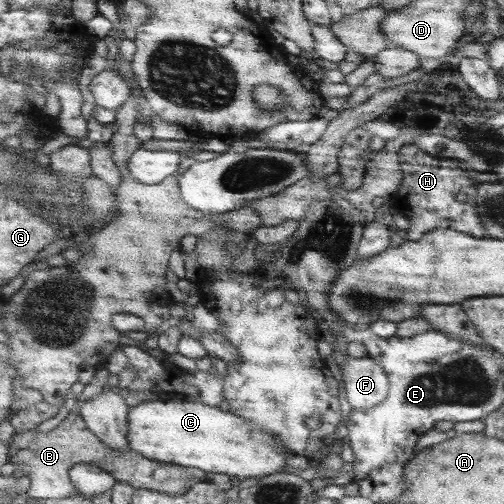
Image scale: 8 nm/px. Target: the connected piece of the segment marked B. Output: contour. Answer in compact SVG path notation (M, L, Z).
M71 412L66 420L50 432L15 432L10 443L8 458L16 469L29 478L27 496L31 498L60 499L79 493L71 481L71 469L75 465L97 465L109 472L117 481L136 489L152 490L168 495L187 494L192 486L205 482L207 472L194 467L158 462L135 450L117 451L107 447L97 435L86 426L80 413Z

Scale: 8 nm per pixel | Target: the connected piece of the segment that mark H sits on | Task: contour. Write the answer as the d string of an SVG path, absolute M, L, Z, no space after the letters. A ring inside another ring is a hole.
M409 143L399 150L399 162L403 180L391 196L391 200L397 212L410 224L407 229L409 240L417 242L425 237L427 232L435 229L458 230L470 234L473 238L484 236L481 221L475 211L476 185L471 182L471 170L461 168L461 162L457 159L436 157ZM459 194L466 194L465 202L457 200Z

